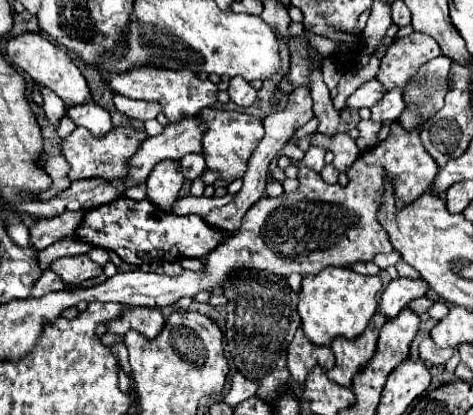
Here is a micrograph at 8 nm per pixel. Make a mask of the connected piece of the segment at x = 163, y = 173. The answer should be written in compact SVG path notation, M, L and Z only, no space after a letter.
M160 161L152 169L152 173L146 181L148 201L154 203L164 213L170 213L174 201L178 199L182 183L184 183L184 177L178 169L178 163L176 161Z

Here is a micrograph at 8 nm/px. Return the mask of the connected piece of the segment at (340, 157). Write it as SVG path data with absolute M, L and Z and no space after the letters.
M314 133L312 137L312 145L324 145L326 149L330 149L334 153L334 161L332 165L340 171L346 173L350 169L350 165L358 159L360 151L354 143L354 139L348 133L338 133L336 137L322 137L320 133Z

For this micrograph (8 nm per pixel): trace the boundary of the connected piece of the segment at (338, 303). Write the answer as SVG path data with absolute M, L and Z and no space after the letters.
M326 267L322 269L318 275L306 275L302 279L302 289L298 293L298 313L302 317L302 329L306 333L306 337L314 343L314 345L330 345L336 337L346 337L346 339L354 339L358 337L358 333L362 333L362 329L366 329L370 317L376 313L378 309L378 293L382 289L382 279L380 277L366 277L360 275L356 271L352 271L350 267Z

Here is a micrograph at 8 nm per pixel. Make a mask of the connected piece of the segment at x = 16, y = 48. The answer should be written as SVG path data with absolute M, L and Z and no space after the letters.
M20 33L12 39L8 39L6 55L18 69L26 71L36 83L52 89L62 101L74 101L76 105L82 105L90 99L90 89L86 85L86 79L82 77L80 69L76 67L74 59L68 55L68 51L50 43L40 33Z

